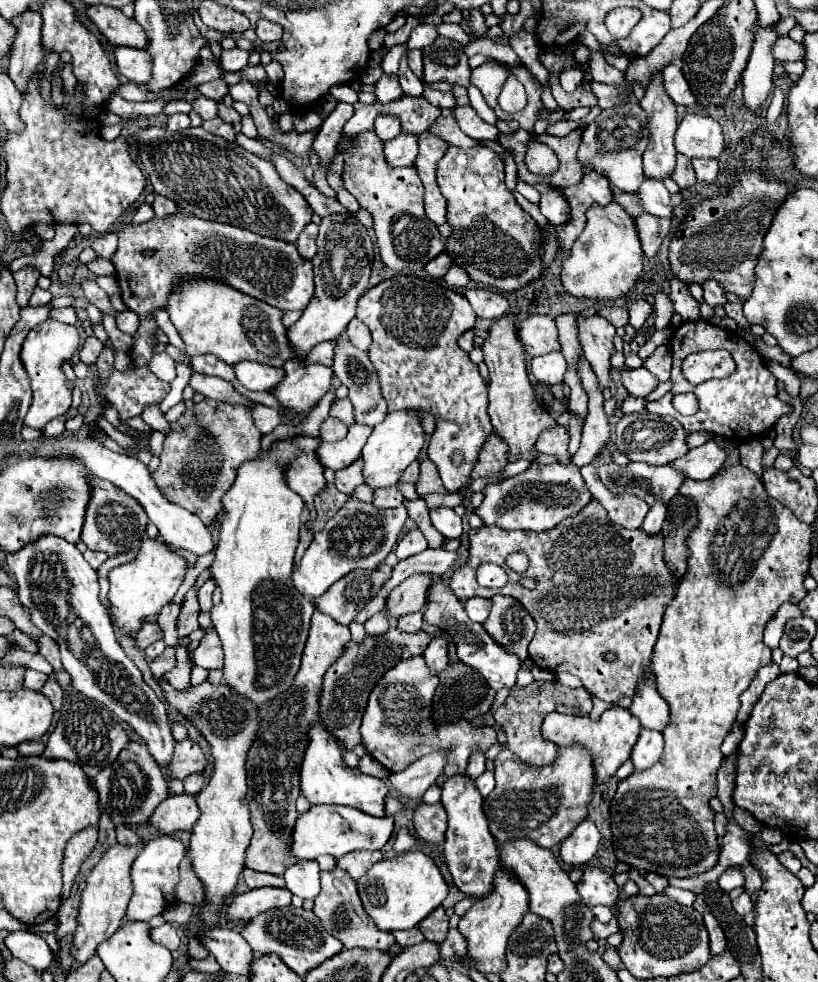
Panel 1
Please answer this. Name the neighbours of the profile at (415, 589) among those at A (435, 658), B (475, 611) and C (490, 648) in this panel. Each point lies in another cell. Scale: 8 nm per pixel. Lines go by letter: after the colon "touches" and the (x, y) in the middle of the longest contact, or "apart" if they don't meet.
A: apart
B: apart
C: touches (428, 594)

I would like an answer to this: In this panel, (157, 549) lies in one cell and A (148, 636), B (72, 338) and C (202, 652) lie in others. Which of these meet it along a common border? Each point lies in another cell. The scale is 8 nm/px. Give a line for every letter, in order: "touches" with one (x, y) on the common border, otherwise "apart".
A: touches (138, 630)
B: apart
C: apart

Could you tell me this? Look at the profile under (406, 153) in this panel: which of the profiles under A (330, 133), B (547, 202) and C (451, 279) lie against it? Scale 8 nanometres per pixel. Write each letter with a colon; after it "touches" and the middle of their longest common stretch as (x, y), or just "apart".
A: apart
B: apart
C: apart

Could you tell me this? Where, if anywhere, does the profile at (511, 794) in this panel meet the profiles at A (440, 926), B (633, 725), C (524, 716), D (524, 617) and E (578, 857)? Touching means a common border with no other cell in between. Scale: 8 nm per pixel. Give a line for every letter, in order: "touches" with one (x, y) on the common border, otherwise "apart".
A: apart
B: touches (590, 755)
C: touches (529, 763)
D: apart
E: touches (573, 829)

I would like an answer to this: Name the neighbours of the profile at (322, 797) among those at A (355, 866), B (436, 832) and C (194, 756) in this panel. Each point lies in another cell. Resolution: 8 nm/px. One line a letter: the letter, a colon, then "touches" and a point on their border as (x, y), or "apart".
A: apart
B: apart
C: apart

